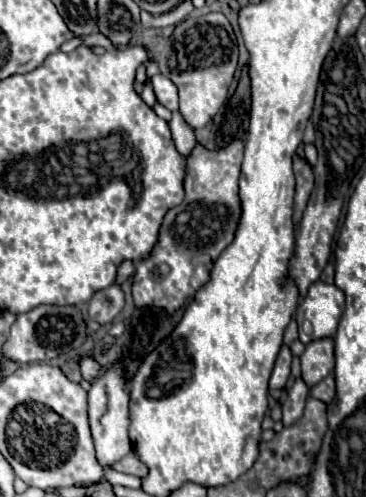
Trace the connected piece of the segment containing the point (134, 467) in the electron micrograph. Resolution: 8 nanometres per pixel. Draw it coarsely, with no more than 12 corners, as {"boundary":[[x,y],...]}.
{"boundary":[[131,452],[113,464],[115,470],[145,476],[145,464]]}

